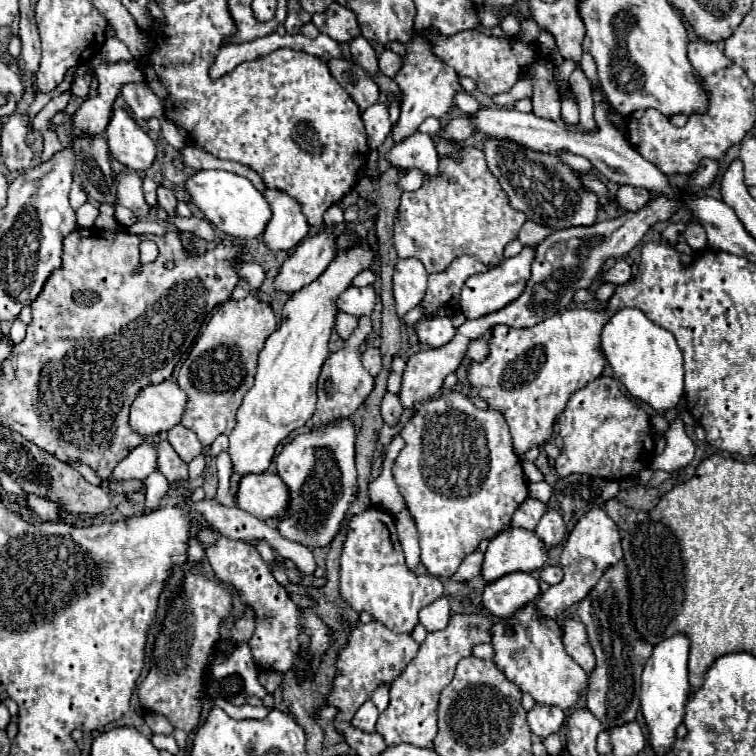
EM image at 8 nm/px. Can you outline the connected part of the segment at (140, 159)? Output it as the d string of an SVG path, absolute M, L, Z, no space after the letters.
M121 108L113 110L105 132L111 154L131 170L147 170L155 160L155 142L151 136Z

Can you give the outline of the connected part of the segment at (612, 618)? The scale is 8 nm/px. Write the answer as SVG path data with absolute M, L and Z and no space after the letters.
M625 562L609 568L609 572L599 580L599 584L587 594L579 604L579 618L587 626L589 644L595 650L597 668L591 672L587 688L587 710L603 724L603 730L611 730L635 720L639 710L639 688L641 672L651 656L649 644L633 632L633 622L629 618L629 588L625 584Z

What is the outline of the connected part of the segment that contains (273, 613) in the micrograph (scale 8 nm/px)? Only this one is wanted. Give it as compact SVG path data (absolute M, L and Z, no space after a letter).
M219 536L215 544L211 544L205 550L205 554L209 556L209 564L215 576L221 582L233 584L237 592L241 594L243 602L257 612L257 630L253 638L249 640L257 666L263 666L263 670L275 670L275 672L287 672L293 664L307 668L303 662L295 660L295 654L299 648L297 636L299 632L303 632L303 628L305 628L305 634L309 634L311 638L311 650L315 654L315 660L321 656L323 650L327 650L329 646L327 626L313 614L313 610L299 610L295 606L295 602L287 596L287 590L275 582L271 570L265 566L265 562L261 560L253 544L245 540L231 540L227 536Z

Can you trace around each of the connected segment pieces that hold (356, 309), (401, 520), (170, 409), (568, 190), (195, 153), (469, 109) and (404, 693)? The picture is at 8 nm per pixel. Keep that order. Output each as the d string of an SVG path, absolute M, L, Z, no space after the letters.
M373 286L367 288L347 288L335 302L335 306L341 312L353 314L353 316L371 316L375 306L375 290Z
M401 510L399 514L395 514L395 524L397 524L397 536L399 542L403 546L405 552L405 560L407 566L411 570L417 570L419 566L419 544L417 544L417 528L415 528L415 520L411 518L409 510Z
M165 380L143 388L131 406L131 428L143 436L167 434L181 424L185 414L187 394L179 384Z
M485 138L481 150L485 154L487 166L495 166L491 172L509 196L511 208L527 212L527 220L543 224L551 230L595 224L599 214L597 196L585 190L579 174L557 154L535 152L519 146L513 140L499 138Z
M187 144L183 148L183 162L191 168L197 168L197 170L225 170L225 172L233 172L233 174L239 174L239 176L245 176L247 180L253 182L253 186L263 192L265 190L265 184L261 180L261 176L251 170L249 166L243 166L239 162L233 162L233 160L221 160L221 158L215 158L211 156L207 150L203 150L201 146L197 144Z
M461 92L461 96L457 96L457 106L469 116L475 116L479 110L485 108L477 98L473 98L471 94L463 94L463 92Z
M453 614L449 626L439 632L429 632L419 648L419 654L409 662L401 676L391 684L391 702L377 720L377 732L387 744L409 742L419 748L433 748L437 736L437 700L439 692L453 680L455 666L471 654L475 644L489 642L489 620L479 614Z

